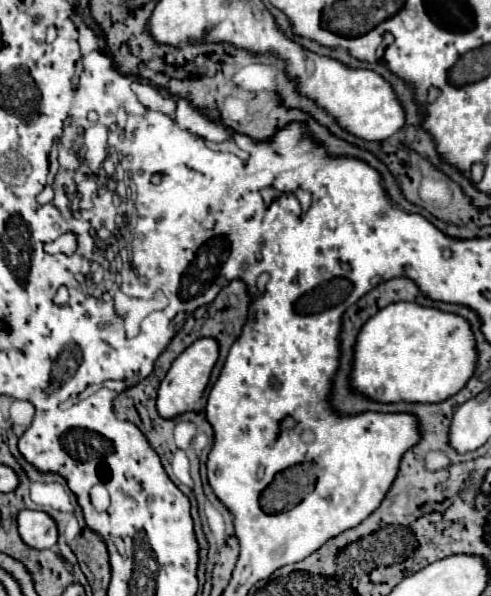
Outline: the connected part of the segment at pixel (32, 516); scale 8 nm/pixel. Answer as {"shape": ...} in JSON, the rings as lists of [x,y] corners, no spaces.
{"shape":[[[22,510],[18,514],[18,530],[22,540],[32,548],[44,550],[58,544],[58,524],[48,512]]]}

